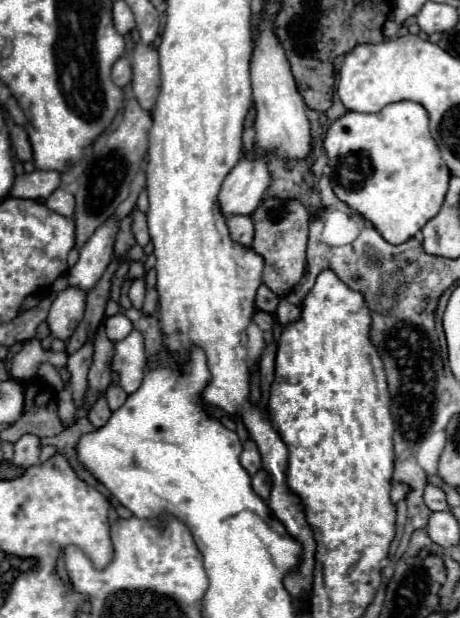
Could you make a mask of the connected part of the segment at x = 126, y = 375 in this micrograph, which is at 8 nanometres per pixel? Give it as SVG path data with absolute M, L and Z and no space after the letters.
M131 331L123 341L113 343L111 371L119 375L119 385L125 393L135 393L143 381L143 367L147 355L139 331Z

